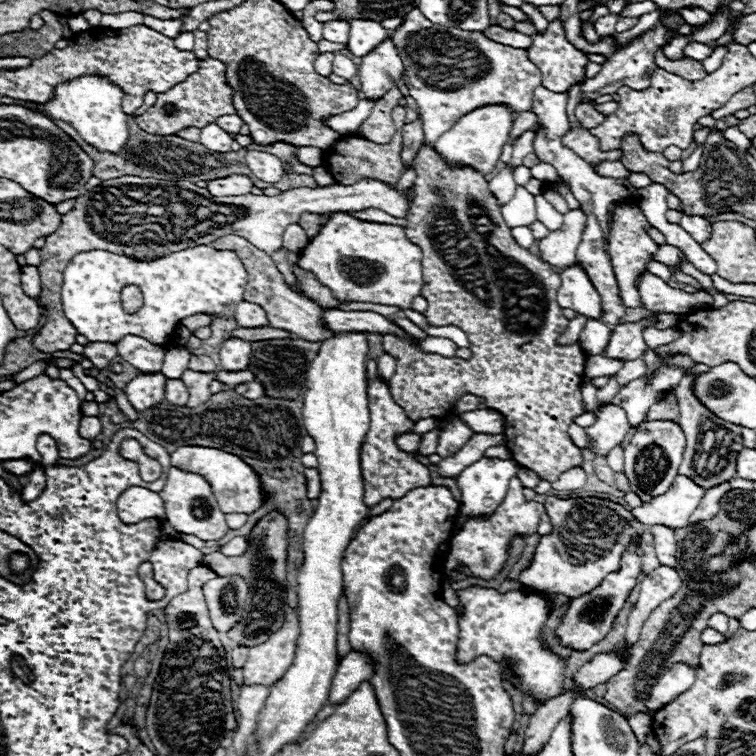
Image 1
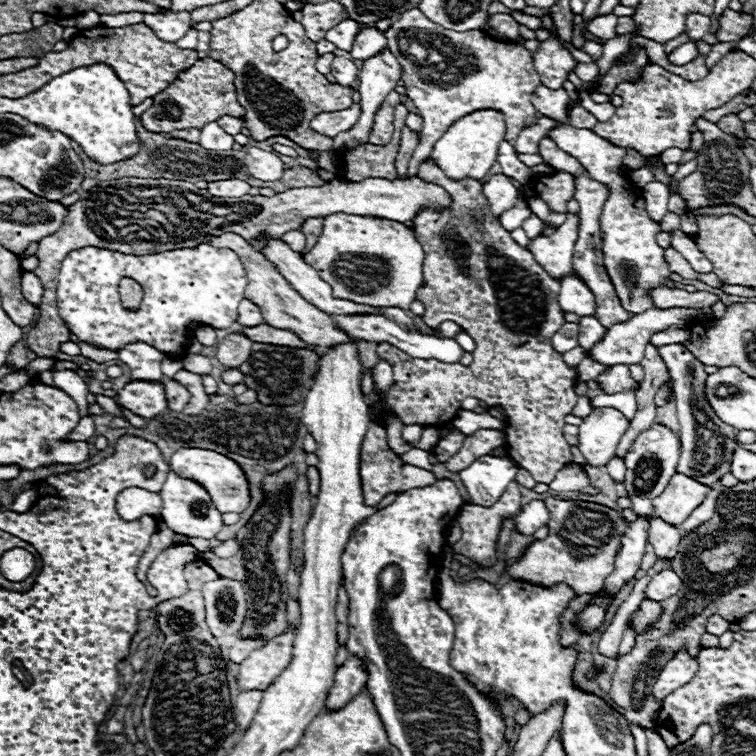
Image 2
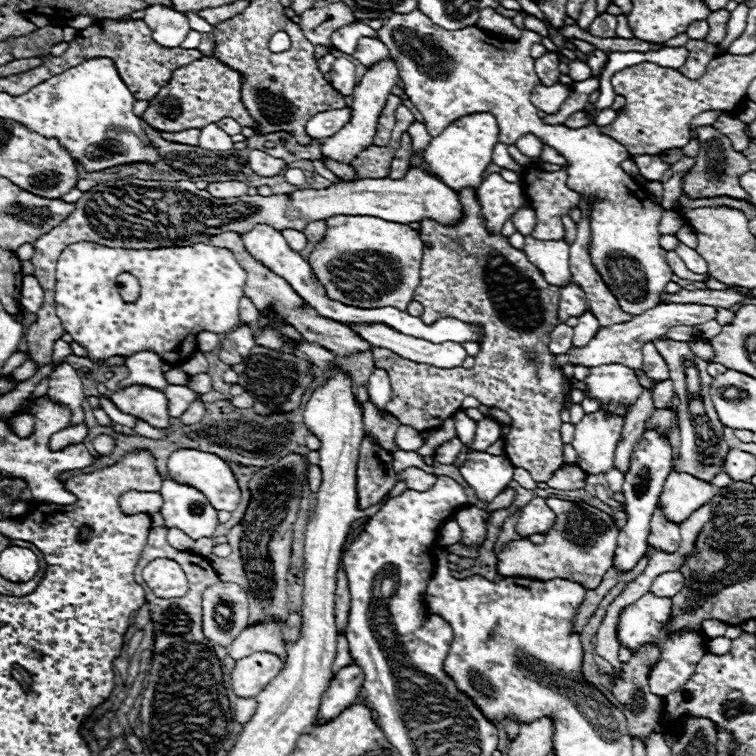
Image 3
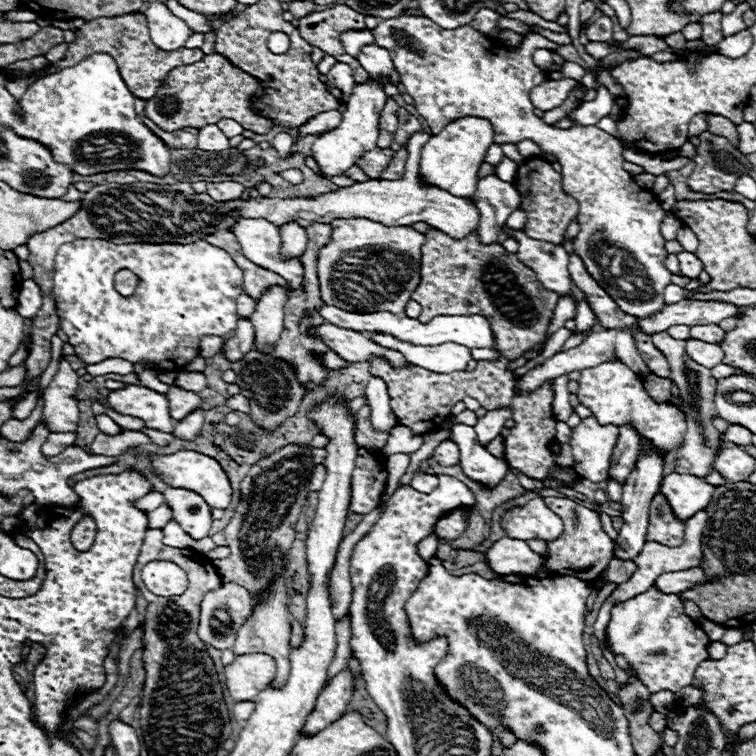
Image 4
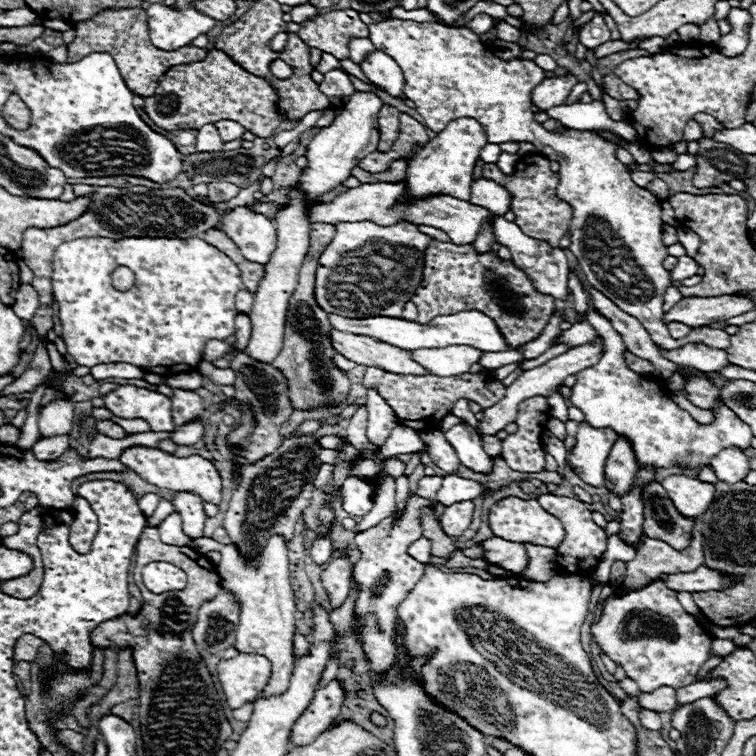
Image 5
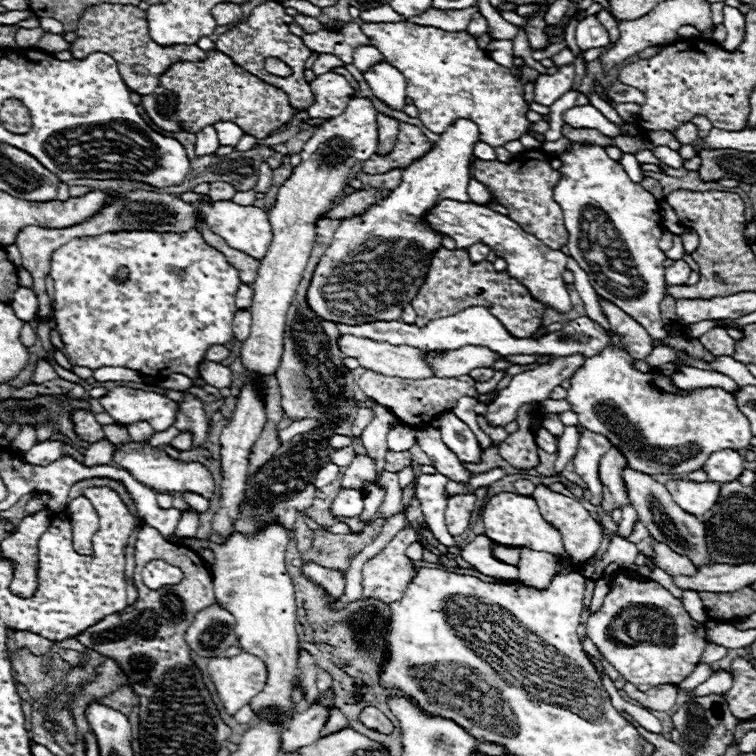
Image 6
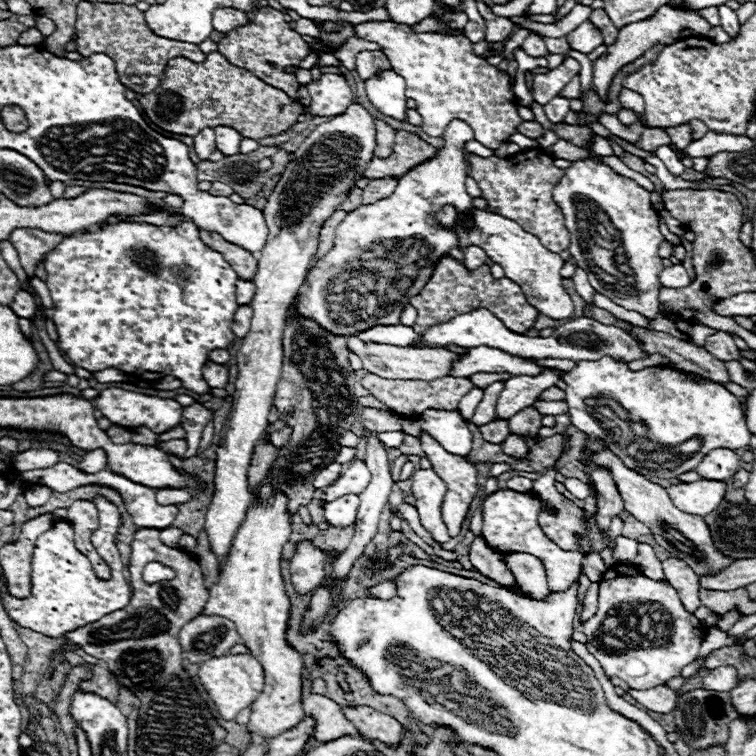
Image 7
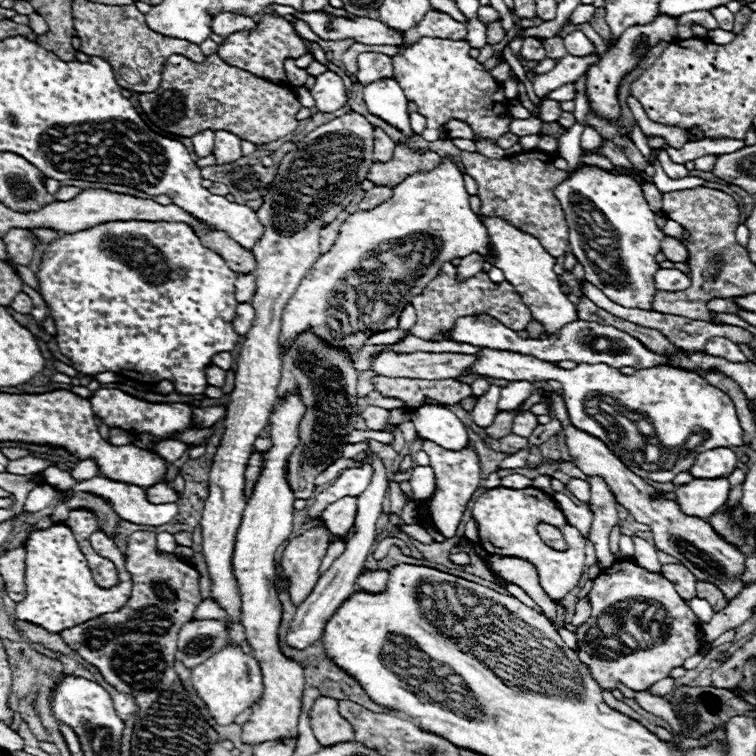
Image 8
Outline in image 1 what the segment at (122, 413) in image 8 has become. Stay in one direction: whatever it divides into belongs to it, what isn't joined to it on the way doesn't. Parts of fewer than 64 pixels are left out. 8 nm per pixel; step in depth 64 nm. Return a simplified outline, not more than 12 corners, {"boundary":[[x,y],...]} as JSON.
{"boundary":[[138,374],[122,392],[134,410],[164,402],[164,374]]}

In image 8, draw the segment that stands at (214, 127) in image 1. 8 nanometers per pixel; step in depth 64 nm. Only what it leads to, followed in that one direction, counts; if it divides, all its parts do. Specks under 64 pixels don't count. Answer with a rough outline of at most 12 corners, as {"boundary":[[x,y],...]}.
{"boundary":[[204,130],[192,136],[198,158],[210,156],[214,150],[214,132]]}

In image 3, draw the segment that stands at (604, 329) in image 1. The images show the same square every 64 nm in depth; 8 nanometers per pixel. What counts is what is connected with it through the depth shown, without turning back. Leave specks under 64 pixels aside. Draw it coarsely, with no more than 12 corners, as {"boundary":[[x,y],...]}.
{"boundary":[[592,312],[578,316],[574,346],[584,346],[600,330]]}

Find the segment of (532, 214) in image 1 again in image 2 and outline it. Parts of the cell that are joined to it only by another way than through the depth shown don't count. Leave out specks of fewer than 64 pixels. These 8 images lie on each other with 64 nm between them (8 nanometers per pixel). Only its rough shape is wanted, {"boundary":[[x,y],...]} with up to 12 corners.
{"boundary":[[522,198],[502,214],[500,222],[508,232],[520,228],[532,212]]}

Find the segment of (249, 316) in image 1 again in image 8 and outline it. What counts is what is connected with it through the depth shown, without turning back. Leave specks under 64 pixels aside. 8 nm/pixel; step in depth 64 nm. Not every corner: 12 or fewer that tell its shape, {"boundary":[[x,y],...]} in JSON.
{"boundary":[[240,274],[236,280],[236,300],[252,302],[256,276]]}

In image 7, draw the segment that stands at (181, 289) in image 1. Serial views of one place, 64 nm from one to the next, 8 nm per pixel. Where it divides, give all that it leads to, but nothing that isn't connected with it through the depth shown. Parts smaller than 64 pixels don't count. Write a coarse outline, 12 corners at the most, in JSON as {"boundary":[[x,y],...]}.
{"boundary":[[194,222],[44,260],[58,348],[206,394],[238,274]]}

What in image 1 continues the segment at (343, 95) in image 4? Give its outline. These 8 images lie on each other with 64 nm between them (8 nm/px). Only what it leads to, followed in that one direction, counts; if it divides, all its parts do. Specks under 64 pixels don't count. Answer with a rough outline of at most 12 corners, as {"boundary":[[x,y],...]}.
{"boundary":[[342,54],[334,56],[332,72],[350,80],[358,66]]}

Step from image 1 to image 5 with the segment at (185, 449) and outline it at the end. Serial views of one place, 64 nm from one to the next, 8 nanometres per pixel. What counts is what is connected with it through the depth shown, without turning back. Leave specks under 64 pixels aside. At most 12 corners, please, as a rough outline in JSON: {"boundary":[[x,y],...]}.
{"boundary":[[132,446],[120,462],[148,484],[220,504],[212,462]]}

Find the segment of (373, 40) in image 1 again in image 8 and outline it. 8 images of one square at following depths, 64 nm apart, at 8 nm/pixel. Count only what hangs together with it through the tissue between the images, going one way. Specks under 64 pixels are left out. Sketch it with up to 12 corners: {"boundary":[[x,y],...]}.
{"boundary":[[394,78],[364,88],[368,112],[414,136],[408,100]]}

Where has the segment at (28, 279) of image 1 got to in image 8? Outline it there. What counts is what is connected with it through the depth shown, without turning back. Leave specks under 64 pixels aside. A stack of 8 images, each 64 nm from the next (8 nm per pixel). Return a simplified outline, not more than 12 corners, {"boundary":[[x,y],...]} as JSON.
{"boundary":[[20,292],[12,304],[16,312],[30,314],[32,300]]}

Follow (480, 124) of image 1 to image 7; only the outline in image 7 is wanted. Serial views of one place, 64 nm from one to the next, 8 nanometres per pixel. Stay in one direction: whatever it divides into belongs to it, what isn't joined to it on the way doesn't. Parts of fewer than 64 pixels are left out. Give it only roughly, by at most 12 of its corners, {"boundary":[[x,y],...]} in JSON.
{"boundary":[[466,122],[392,196],[348,212],[296,314],[340,336],[394,326],[460,248]]}

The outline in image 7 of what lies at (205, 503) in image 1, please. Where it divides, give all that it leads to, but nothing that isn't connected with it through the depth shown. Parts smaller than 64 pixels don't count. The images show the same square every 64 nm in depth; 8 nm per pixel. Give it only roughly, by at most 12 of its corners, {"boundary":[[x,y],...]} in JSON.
{"boundary":[[168,528],[160,532],[166,546],[178,548],[182,530]]}

